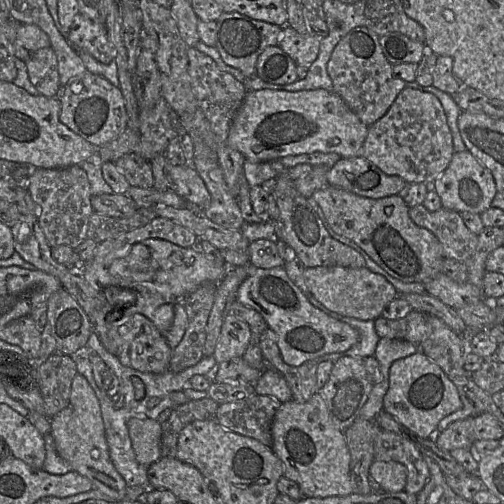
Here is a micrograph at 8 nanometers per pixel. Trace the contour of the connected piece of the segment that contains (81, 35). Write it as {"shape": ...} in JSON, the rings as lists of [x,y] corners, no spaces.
{"shape":[[[78,13],[68,32],[68,41],[76,51],[85,51],[103,64],[115,60],[116,50],[109,40],[106,23]]]}

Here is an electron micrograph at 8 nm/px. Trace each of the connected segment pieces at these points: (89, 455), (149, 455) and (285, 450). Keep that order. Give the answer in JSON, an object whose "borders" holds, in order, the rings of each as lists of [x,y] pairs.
{"borders":[[[[77,373],[72,382],[69,405],[51,418],[51,435],[58,454],[70,465],[72,471],[87,477],[94,488],[102,491],[114,501],[126,498],[128,486],[124,478],[116,470],[109,455],[100,401],[87,379],[79,373]]],[[[132,418],[127,426],[137,461],[150,466],[161,455],[162,428],[158,420]]],[[[320,392],[307,402],[291,400],[281,405],[272,423],[272,450],[283,463],[284,476],[298,484],[304,497],[346,496],[357,491],[344,431],[333,424]]]]}

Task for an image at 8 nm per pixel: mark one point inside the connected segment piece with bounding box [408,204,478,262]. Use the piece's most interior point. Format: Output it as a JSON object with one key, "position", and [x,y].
{"position":[458,242]}

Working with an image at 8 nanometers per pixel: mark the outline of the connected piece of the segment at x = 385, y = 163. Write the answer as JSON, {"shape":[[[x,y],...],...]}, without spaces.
{"shape":[[[405,87],[387,113],[368,127],[361,156],[387,175],[397,175],[408,184],[432,184],[448,167],[454,154],[446,114],[439,99],[425,91]]]}

